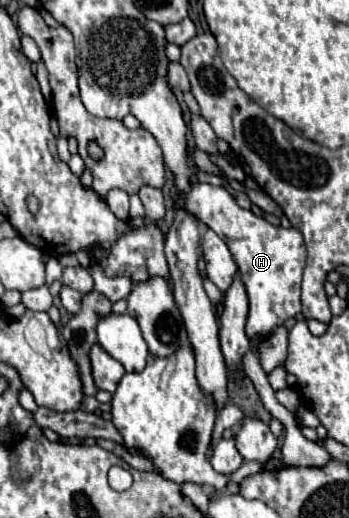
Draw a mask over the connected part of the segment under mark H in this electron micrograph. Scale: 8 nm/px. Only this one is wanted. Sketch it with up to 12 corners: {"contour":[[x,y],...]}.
{"contour":[[224,187],[174,207],[226,241],[250,299],[252,345],[300,313],[306,247]]}

